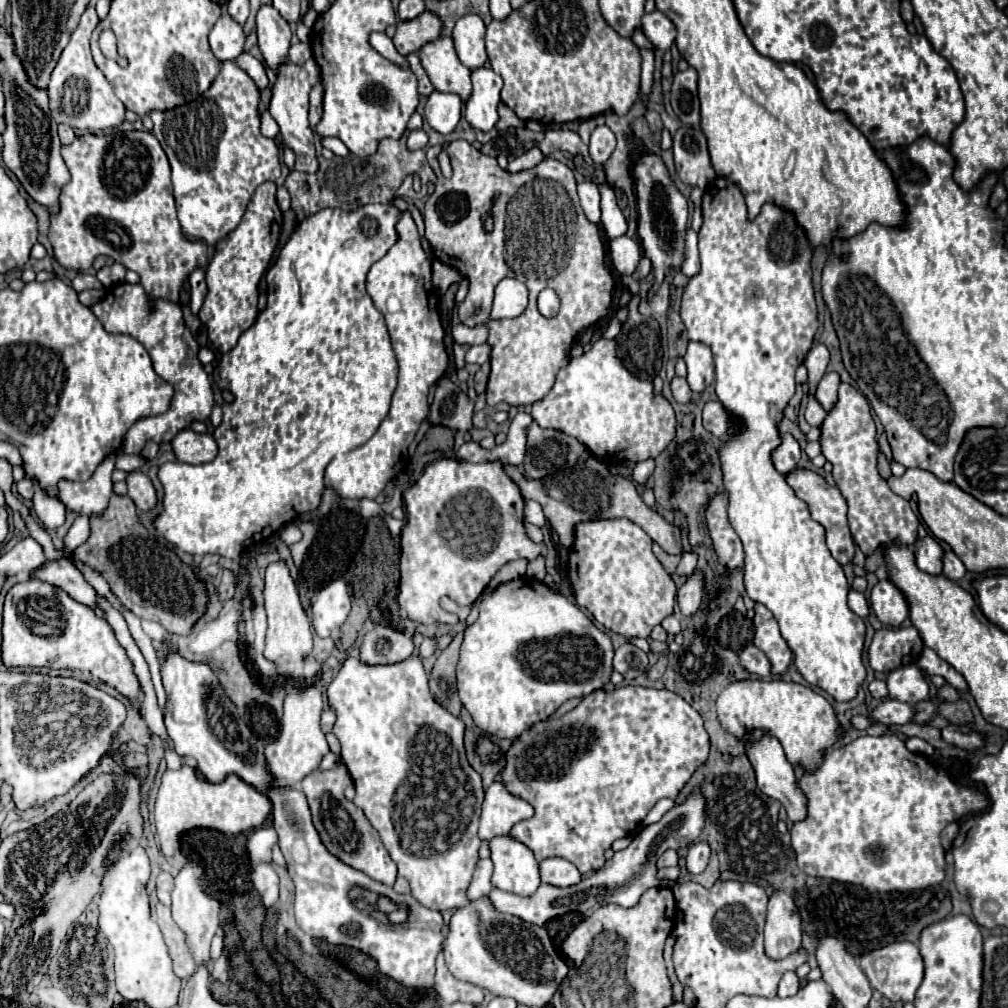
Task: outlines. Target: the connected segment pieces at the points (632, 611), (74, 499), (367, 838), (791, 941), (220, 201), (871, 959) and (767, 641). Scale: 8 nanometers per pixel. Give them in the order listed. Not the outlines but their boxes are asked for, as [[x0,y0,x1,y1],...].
[[568,519,676,639],[58,455,116,513],[300,765,396,885],[764,891,802,959],[150,61,280,249],[860,941,924,1001],[752,603,792,675]]

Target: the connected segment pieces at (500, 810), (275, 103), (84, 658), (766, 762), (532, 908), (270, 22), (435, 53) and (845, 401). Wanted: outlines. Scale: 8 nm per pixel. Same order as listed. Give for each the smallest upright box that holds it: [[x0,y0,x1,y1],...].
[[478,783,532,841],[270,58,320,173],[2,579,140,709],[746,733,808,823],[490,791,704,927],[256,5,292,73],[418,37,472,103],[822,383,920,555]]

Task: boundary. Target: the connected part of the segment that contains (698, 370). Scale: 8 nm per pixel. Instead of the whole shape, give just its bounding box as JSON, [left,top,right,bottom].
[684,341,714,391]

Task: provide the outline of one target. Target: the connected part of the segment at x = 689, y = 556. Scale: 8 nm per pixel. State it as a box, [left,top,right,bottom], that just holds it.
[676,553,696,577]

